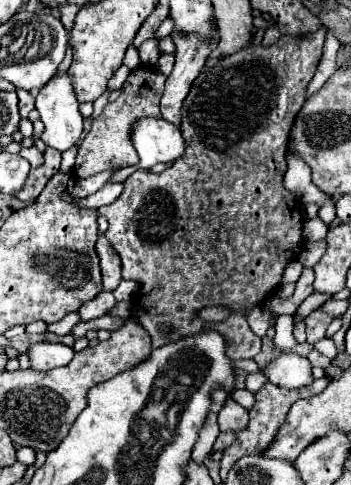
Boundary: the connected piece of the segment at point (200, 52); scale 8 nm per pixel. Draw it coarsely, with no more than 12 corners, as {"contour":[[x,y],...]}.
{"contour":[[178,36],[174,70],[164,82],[160,114],[180,126],[180,108],[214,42]]}

